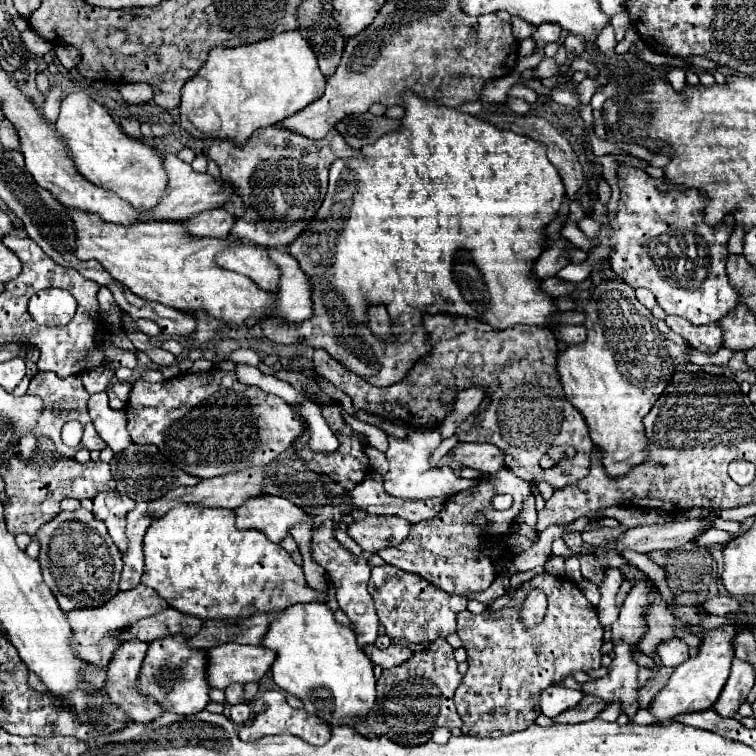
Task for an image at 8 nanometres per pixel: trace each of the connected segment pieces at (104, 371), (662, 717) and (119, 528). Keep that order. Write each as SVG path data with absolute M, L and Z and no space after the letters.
M98 366L96 370L84 372L84 374L82 374L82 382L84 382L84 386L86 386L86 390L88 390L90 394L94 394L94 392L102 392L102 390L106 390L106 386L110 384L114 372L116 372L114 368Z
M708 634L708 638L702 638L700 654L696 658L688 658L684 664L674 668L666 686L654 696L648 712L658 722L668 722L680 714L712 708L716 704L726 680L728 680L732 660L734 660L732 642L728 642L728 634Z
M100 492L94 498L94 518L106 524L110 538L114 540L114 544L122 554L128 550L126 514L132 506L134 502L128 496L122 496L118 492Z

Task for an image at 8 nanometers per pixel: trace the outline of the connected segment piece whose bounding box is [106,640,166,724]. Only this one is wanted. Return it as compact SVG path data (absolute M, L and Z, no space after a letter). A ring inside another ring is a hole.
M130 640L130 642L124 642L120 646L120 650L116 652L116 658L112 658L112 662L108 664L108 676L106 676L106 694L110 696L110 700L122 708L136 724L148 724L152 720L156 720L158 716L162 716L166 710L154 702L152 698L144 696L142 692L138 692L136 688L136 680L138 680L138 672L140 672L140 664L144 660L144 652L148 650L148 644L146 642L140 642L140 640Z

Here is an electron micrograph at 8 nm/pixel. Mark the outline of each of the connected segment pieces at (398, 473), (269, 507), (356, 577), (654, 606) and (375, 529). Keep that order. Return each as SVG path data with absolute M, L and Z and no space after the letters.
M410 428L406 438L392 438L386 450L388 458L388 472L384 476L384 490L396 498L404 500L422 500L422 498L448 498L468 486L474 486L476 480L464 480L454 474L450 466L432 466L430 458L434 450L442 442L442 434L438 428Z
M268 494L248 500L244 506L236 508L238 528L262 530L272 542L282 542L286 536L290 536L290 530L296 524L310 520L314 520L314 516L306 514L300 506L294 506L286 498Z
M324 522L314 530L312 536L312 556L314 560L326 570L330 582L336 588L336 598L340 604L340 610L346 612L346 616L352 622L352 630L356 632L356 642L360 648L366 648L376 642L378 636L378 616L374 610L372 596L368 594L368 580L370 580L370 564L364 556L350 554L334 536L332 536L332 522Z
M656 586L650 588L650 600L652 604L644 610L644 622L646 622L648 632L638 640L636 648L640 654L656 658L658 644L670 638L676 638L678 632L690 634L690 626L672 612L672 606L664 602Z
M366 516L360 522L352 522L348 526L348 534L362 550L376 554L384 548L392 548L404 542L410 534L410 526L412 524L408 520L398 516Z

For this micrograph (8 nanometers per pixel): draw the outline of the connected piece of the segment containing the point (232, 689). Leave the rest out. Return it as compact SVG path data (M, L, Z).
M232 684L226 688L226 702L240 704L244 702L244 684Z

